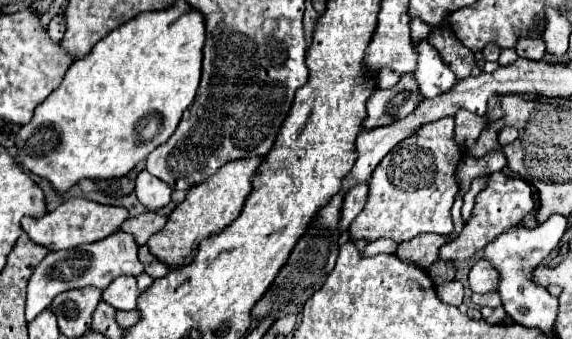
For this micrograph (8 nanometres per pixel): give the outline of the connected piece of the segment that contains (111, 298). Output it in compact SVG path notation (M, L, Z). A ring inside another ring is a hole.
M119 277L113 279L109 287L103 289L103 301L115 307L117 311L131 311L137 307L137 279L135 277Z

